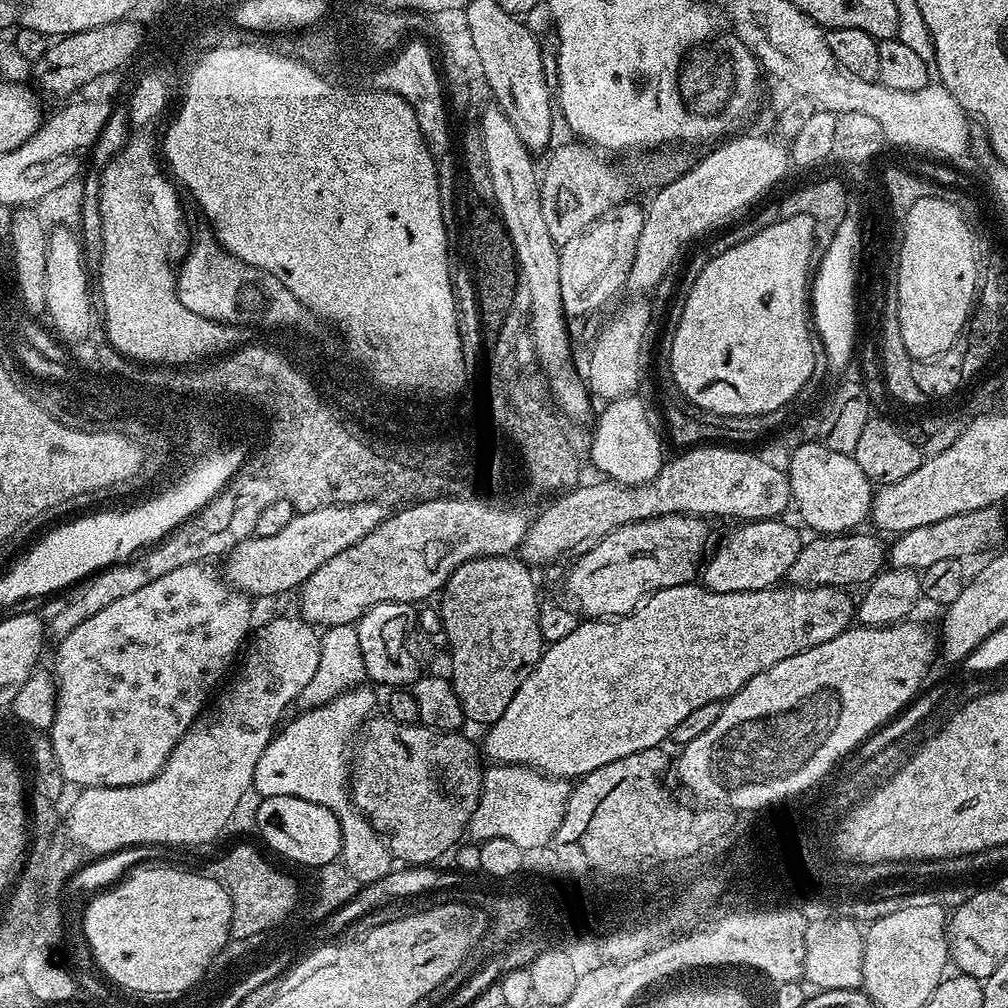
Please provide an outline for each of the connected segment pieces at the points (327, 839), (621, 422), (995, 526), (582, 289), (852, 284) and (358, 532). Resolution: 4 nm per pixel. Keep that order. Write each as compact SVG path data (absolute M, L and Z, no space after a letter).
M266 796L256 808L256 828L260 836L280 856L318 870L341 859L344 839L336 816L318 802L306 802L306 798Z
M639 395L623 396L617 400L607 401L596 420L596 437L592 440L592 464L613 484L631 486L650 482L662 470L666 462L664 448L660 445L660 436L654 425L648 421L648 408L639 400Z
M993 506L982 510L970 510L966 514L954 514L950 518L942 518L942 522L930 522L930 526L918 526L909 532L899 533L890 544L890 564L893 568L911 568L923 570L934 566L934 562L943 562L946 558L963 558L965 554L988 552L991 544L996 544L1004 536L1004 520L1000 517L1001 509Z
M625 202L602 214L582 234L570 238L560 248L558 282L562 290L562 304L569 317L596 312L607 300L612 300L628 283L630 268L638 250L645 209L633 202Z
M849 210L846 218L842 218L842 226L838 226L838 234L834 234L834 242L830 242L830 250L819 257L818 267L810 284L810 316L814 321L814 332L818 337L823 359L825 356L832 368L846 367L856 348L856 247L860 248L862 244L860 224L861 217Z
M376 502L366 504L331 504L318 510L296 512L278 530L278 534L269 536L253 535L250 540L235 544L223 561L225 579L237 592L256 596L280 596L283 592L299 589L301 584L322 566L334 554L342 554L354 542L362 542L370 530L374 530L384 521L386 512Z

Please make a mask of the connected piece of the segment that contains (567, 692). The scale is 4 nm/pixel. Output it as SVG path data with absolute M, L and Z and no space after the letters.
M699 583L675 584L669 588L660 588L641 603L640 607L629 612L627 616L615 618L588 618L577 623L576 629L562 642L554 642L545 647L540 660L530 670L528 677L518 686L518 694L510 698L510 706L487 729L484 736L482 752L489 761L498 764L525 764L527 768L536 768L546 776L561 778L579 778L587 772L598 770L598 766L606 766L606 762L614 762L618 758L626 758L626 754L634 754L638 750L659 748L671 737L674 726L682 722L698 706L706 706L710 702L723 702L734 695L750 678L762 674L762 670L770 670L782 658L790 658L794 654L802 654L802 650L810 650L814 646L822 646L822 642L830 642L830 638L838 638L838 634L848 631L854 620L854 600L848 597L847 591L838 588L798 588L795 586L773 586L754 590L753 592L735 592L722 594L711 592Z

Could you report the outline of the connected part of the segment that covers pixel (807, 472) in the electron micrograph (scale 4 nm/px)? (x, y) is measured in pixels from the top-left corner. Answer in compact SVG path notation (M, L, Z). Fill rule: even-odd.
M803 442L792 450L786 471L792 504L816 534L847 534L859 529L872 511L874 485L862 474L855 455L831 452L819 442Z

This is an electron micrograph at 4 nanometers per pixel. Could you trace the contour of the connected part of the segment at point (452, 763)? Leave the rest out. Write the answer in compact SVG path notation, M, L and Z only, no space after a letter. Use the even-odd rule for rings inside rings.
M386 714L373 715L359 733L354 744L354 755L350 760L352 803L368 819L370 826L374 826L374 830L382 838L384 845L387 846L388 853L397 861L404 860L400 862L408 866L435 865L437 863L435 860L439 856L446 855L448 851L449 855L461 843L462 837L467 833L468 823L474 814L474 806L478 806L478 798L480 797L480 782L482 779L482 763L480 764L480 760L482 761L482 756L477 745L475 748L460 732L435 732L433 728L425 728L421 723L403 724L402 722L394 722L394 718L390 718Z

